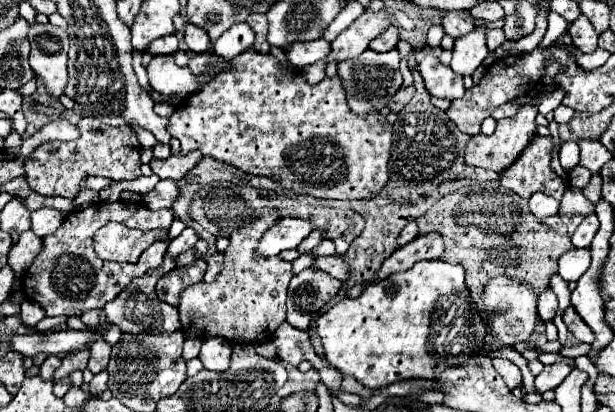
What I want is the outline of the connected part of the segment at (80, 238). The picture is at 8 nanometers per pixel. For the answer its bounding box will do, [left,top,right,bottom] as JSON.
[22,203,174,315]

